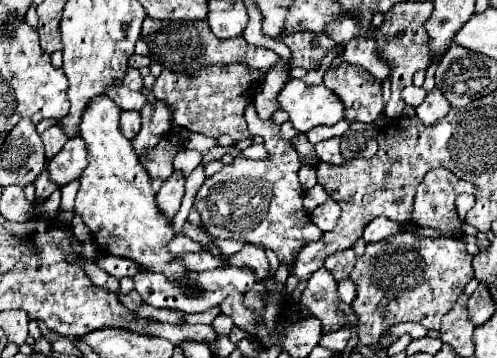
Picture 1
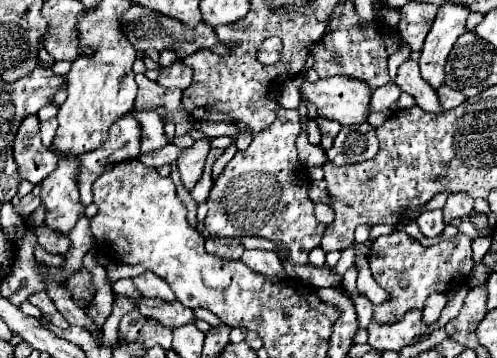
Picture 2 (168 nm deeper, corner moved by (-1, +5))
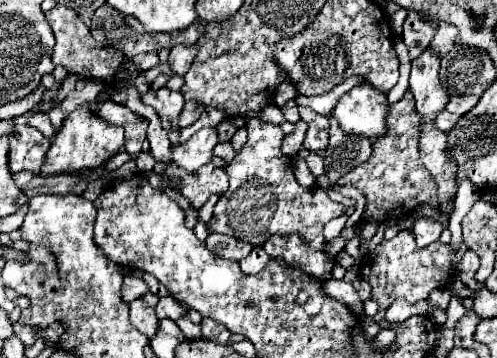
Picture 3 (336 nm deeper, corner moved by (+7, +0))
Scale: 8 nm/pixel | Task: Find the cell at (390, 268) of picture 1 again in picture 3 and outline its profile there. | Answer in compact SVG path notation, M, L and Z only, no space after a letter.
M410 230L398 232L390 240L382 240L370 254L362 258L360 274L372 284L372 296L380 304L380 310L386 310L394 298L404 298L410 304L428 298L430 290L442 288L452 276L452 258L454 252L448 244L434 242L426 248L418 248L414 234Z

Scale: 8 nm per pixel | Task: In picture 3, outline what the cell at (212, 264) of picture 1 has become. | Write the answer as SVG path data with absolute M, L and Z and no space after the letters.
M210 234L206 240L208 250L212 250L214 254L228 258L228 260L242 260L246 254L252 252L252 244L246 244L238 238L232 236L224 236L224 234Z

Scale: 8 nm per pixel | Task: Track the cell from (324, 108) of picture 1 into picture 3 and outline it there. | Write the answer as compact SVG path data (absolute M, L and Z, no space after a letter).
M368 82L354 86L346 92L338 106L332 110L338 118L340 128L352 134L382 136L388 116L388 98L384 92L372 88Z

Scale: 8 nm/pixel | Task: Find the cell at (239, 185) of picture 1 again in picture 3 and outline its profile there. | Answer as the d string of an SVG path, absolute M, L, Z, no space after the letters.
M256 118L248 120L246 124L248 140L226 166L230 188L218 200L214 216L208 222L208 230L234 236L254 246L262 246L272 234L300 234L308 248L322 248L326 242L322 236L324 224L342 216L346 206L330 200L326 190L322 190L318 184L304 188L296 182L292 160L280 150L284 132L278 124L260 122Z

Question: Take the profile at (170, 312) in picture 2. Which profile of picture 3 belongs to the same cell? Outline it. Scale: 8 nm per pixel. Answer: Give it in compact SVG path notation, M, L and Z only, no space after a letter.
M172 296L160 298L160 302L156 306L156 314L158 314L158 318L170 318L170 320L178 320L178 318L186 316L180 302L176 302L176 298L172 298Z

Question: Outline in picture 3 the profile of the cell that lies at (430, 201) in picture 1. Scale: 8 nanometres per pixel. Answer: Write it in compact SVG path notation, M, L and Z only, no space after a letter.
M420 218L412 228L412 232L416 236L416 244L420 248L426 248L428 244L436 242L440 238L442 230L444 230L442 224L438 220L430 220L430 218Z

